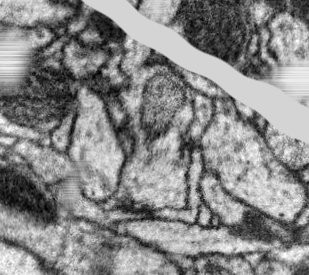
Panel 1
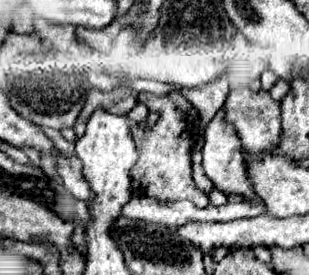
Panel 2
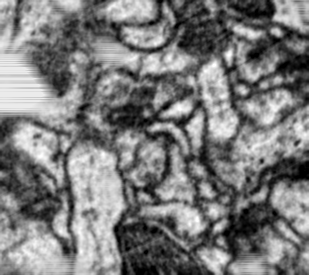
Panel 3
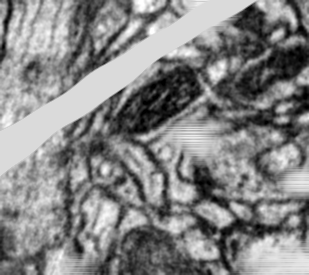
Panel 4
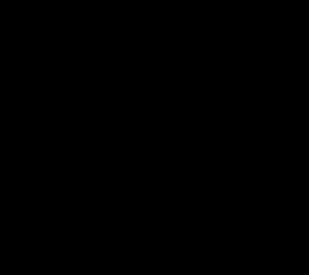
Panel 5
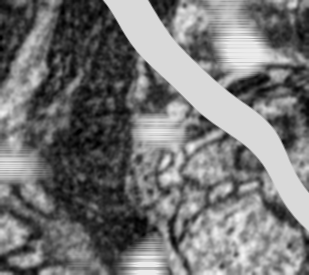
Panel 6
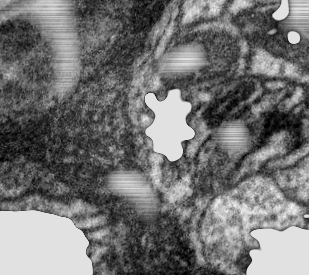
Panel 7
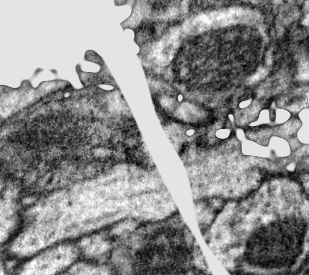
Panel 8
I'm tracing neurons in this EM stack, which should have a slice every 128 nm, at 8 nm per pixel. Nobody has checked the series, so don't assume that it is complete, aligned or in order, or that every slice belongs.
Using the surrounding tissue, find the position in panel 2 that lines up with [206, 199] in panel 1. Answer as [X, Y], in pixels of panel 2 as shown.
[214, 191]

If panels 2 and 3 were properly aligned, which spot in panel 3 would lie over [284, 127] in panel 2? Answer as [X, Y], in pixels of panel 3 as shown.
[279, 125]

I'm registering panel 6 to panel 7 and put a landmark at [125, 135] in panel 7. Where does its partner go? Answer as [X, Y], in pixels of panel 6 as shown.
[120, 143]

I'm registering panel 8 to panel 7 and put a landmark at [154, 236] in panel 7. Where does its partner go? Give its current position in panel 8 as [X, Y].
[150, 237]

